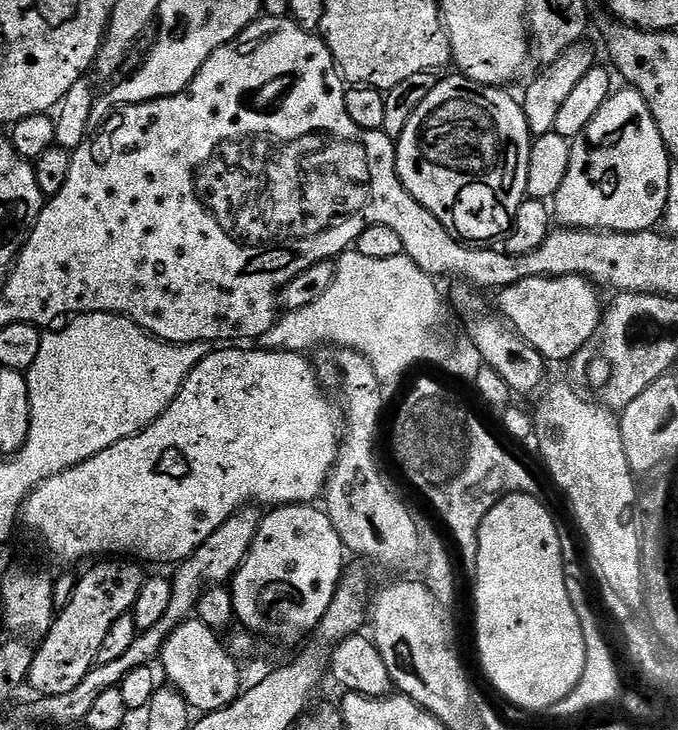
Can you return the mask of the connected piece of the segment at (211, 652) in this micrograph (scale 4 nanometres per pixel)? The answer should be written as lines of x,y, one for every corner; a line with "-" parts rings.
193,618
182,622
166,638
158,657
162,676
173,689
188,703
189,709
197,713
217,712
233,704
240,697
240,668
237,657
233,656
221,637
206,622

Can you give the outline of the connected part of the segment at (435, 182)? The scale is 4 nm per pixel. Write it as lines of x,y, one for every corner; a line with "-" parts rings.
459,74
441,79
426,94
426,102
414,110
414,118
406,122
396,146
398,178
406,191
457,240
472,246
484,246
507,237
518,206
528,196
526,174
530,166
533,135
526,122
521,101
500,86
475,84

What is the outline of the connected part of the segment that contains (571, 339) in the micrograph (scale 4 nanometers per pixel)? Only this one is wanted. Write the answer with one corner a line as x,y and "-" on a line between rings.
535,276
503,289
499,293
498,312
516,329
516,333
523,340
530,342
530,346
534,346
534,350
538,350
538,354
544,356
545,361
564,360
568,362
578,354
580,348
589,344
600,330
602,304
600,308
600,296
595,291
599,292
592,281
584,279
583,276

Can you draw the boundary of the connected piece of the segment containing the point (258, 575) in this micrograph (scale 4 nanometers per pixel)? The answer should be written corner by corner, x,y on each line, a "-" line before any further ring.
285,504
271,509
272,512
263,517
260,529
250,546
250,554
246,554
244,565
236,571
230,581
230,591
236,620
247,631
269,636
272,640
285,640
292,644
304,635
315,633
320,627
326,610
330,610
330,602
334,602
334,594
340,589
340,582
345,575
344,556
346,549
342,538
338,538
338,530
334,530
334,522
330,522
323,507
312,504

